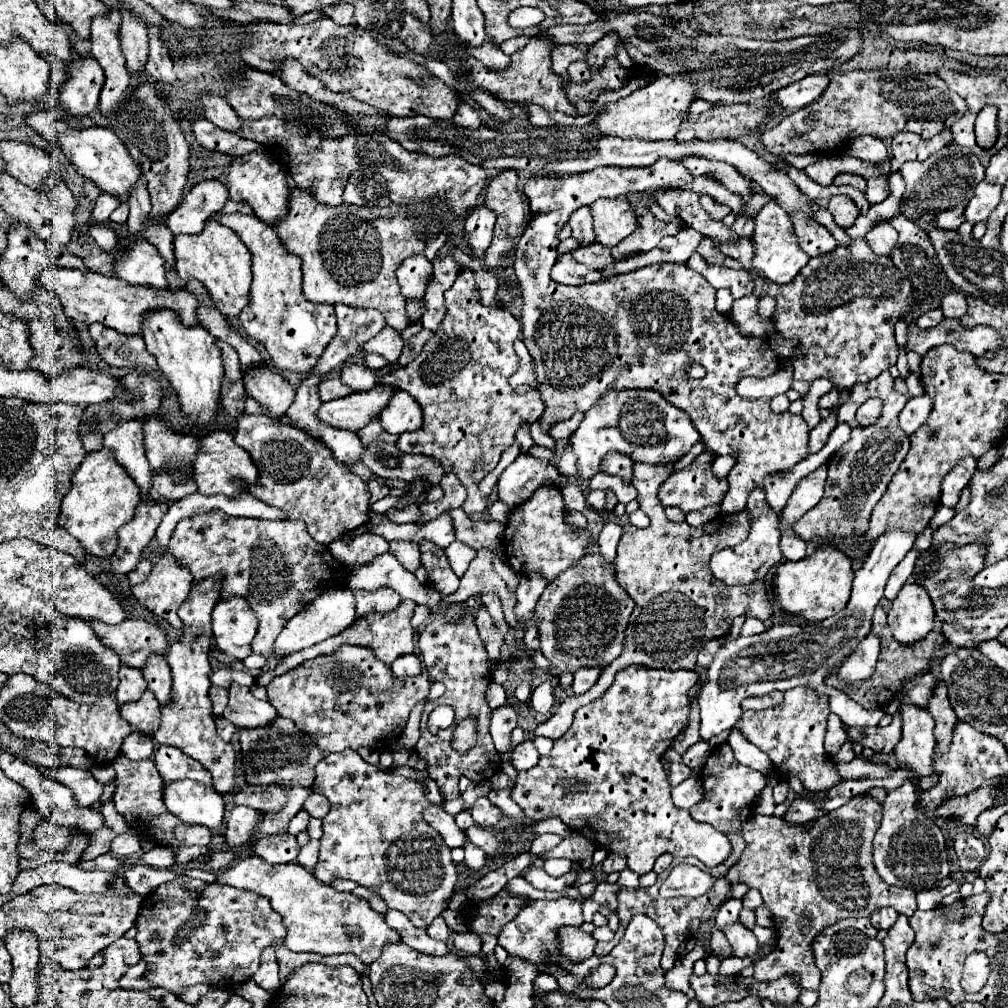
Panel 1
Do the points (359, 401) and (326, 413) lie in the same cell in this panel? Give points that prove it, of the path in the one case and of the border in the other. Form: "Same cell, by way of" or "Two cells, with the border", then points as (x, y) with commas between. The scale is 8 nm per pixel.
Same cell, by way of (324, 411)

